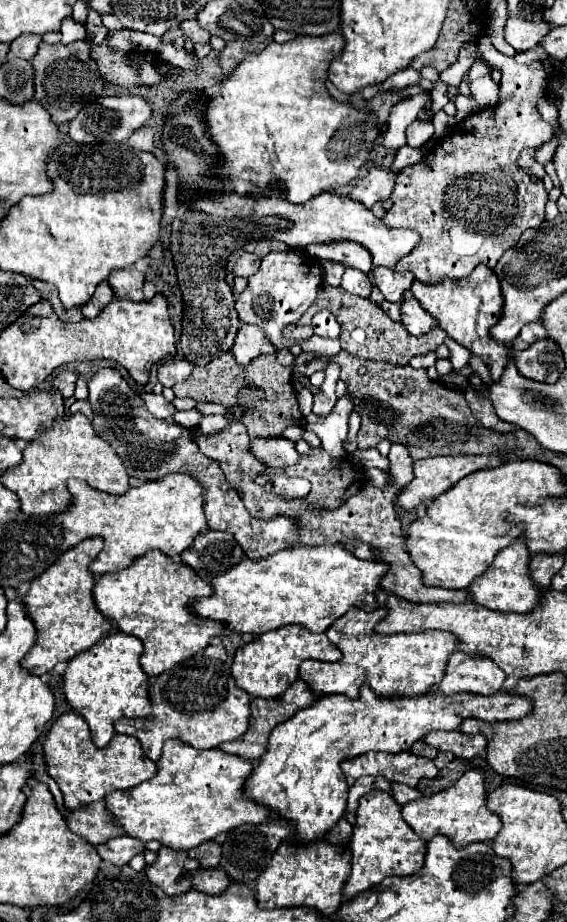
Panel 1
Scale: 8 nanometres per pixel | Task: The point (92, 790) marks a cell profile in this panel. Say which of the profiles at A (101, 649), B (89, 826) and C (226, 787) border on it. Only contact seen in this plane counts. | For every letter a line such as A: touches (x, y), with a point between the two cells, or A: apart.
A: touches (89, 730)
B: touches (86, 804)
C: touches (133, 786)

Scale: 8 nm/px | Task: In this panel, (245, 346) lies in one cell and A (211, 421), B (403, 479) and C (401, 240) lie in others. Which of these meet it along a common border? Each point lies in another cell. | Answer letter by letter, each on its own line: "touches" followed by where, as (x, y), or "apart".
A: apart
B: apart
C: touches (235, 337)

